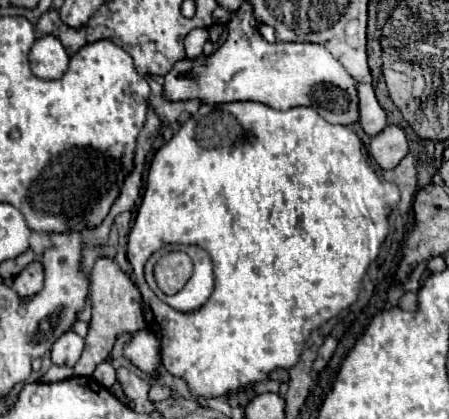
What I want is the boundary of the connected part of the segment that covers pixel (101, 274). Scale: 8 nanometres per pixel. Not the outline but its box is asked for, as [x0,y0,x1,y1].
[73,258,145,376]

